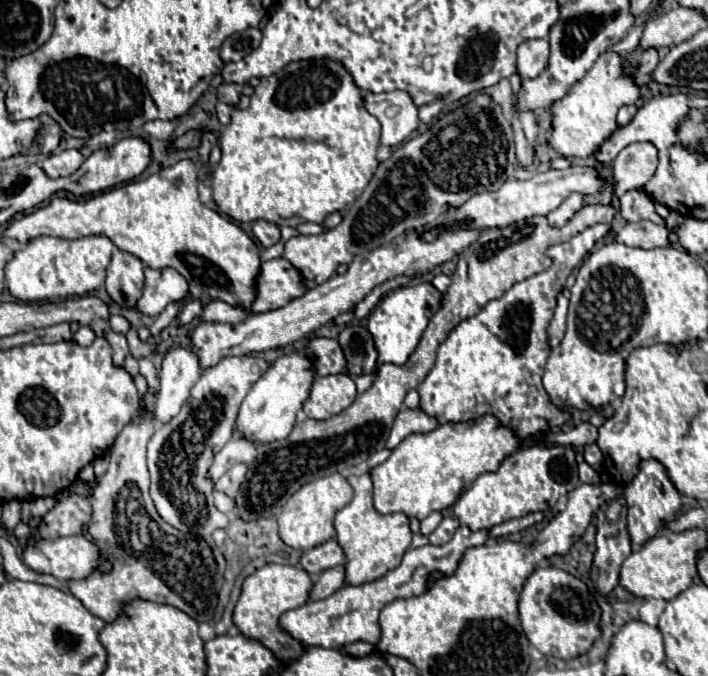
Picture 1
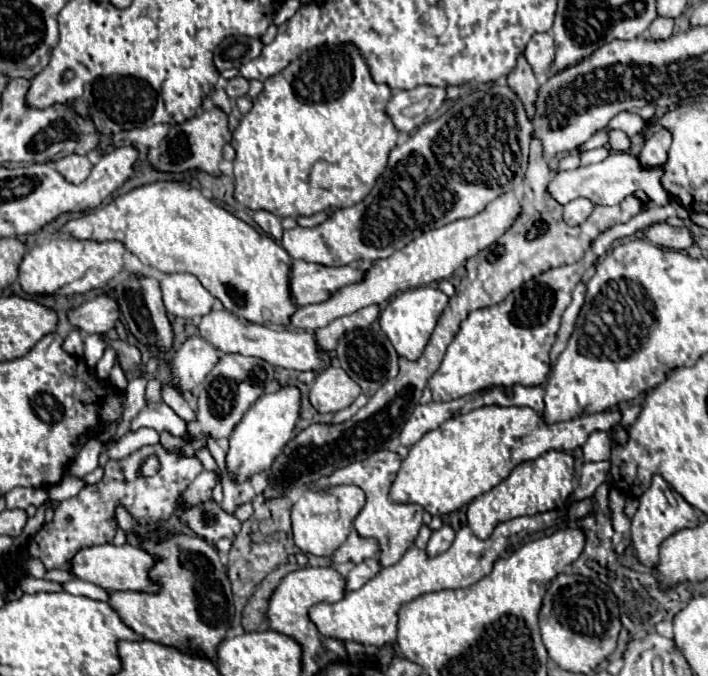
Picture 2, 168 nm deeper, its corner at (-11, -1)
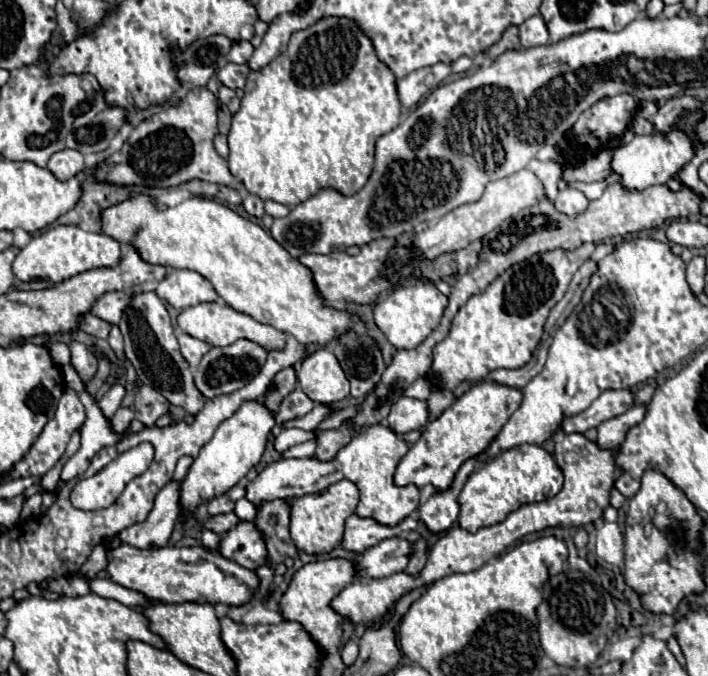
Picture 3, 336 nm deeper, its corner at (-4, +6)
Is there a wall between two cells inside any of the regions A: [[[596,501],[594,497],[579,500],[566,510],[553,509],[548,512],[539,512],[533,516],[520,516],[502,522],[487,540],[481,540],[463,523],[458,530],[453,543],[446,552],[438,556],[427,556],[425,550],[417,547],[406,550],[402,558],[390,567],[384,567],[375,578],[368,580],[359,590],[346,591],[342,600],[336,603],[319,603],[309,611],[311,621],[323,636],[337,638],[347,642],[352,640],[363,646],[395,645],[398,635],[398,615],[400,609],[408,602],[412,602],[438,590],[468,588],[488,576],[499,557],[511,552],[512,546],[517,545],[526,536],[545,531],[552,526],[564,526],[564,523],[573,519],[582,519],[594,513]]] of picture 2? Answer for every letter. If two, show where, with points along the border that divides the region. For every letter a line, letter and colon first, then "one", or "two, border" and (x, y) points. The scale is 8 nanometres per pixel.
A: one

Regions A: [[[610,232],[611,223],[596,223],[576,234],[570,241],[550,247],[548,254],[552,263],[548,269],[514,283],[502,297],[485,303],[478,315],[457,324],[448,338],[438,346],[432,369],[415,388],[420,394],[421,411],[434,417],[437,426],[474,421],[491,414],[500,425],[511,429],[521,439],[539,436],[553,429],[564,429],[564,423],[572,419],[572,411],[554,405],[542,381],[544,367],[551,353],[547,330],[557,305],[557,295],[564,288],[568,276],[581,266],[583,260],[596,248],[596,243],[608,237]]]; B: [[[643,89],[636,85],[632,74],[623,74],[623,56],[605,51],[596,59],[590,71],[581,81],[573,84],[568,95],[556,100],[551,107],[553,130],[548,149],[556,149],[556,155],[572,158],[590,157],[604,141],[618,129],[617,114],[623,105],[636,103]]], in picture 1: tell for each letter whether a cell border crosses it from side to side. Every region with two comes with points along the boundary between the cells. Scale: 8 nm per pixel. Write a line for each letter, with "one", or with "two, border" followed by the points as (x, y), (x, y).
A: one
B: one

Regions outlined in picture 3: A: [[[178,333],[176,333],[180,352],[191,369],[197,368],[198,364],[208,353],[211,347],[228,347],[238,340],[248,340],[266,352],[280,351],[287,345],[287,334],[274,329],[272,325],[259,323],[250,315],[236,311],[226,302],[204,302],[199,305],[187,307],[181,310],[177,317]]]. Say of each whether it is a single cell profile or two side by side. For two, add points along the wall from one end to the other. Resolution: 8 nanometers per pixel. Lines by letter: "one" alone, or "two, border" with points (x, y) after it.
A: two, border (178, 331), (186, 332), (211, 346)

